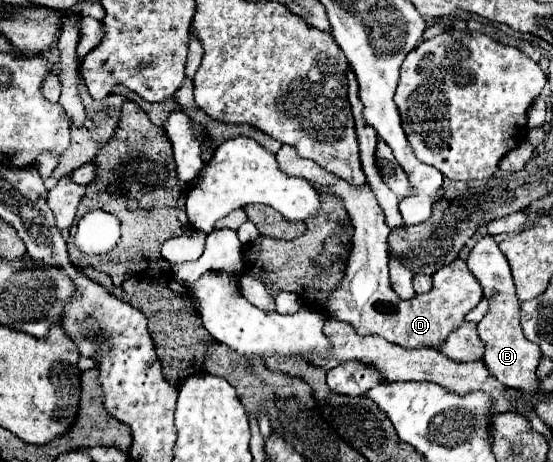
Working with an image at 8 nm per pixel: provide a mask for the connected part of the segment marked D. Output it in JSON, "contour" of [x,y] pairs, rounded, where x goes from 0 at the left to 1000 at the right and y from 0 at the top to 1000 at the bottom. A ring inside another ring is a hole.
{"contour":[[[512,316],[501,329],[501,346],[512,372],[559,390],[573,416],[599,416],[613,424],[642,494],[638,545],[631,554],[624,597],[609,619],[609,628],[595,636],[595,654],[591,654],[595,688],[635,701],[642,719],[653,727],[682,723],[703,736],[707,745],[718,745],[736,758],[740,753],[790,758],[808,736],[808,727],[837,701],[841,680],[870,654],[873,628],[866,623],[866,610],[852,597],[841,563],[834,558],[819,563],[816,571],[801,576],[783,593],[783,623],[772,636],[725,649],[703,615],[703,589],[700,589],[703,494],[693,476],[693,455],[685,450],[678,420],[671,416],[671,403],[660,398],[656,407],[635,407],[624,390],[613,390],[609,381],[599,381],[591,368],[577,364],[566,346],[544,342],[530,316]]]}

